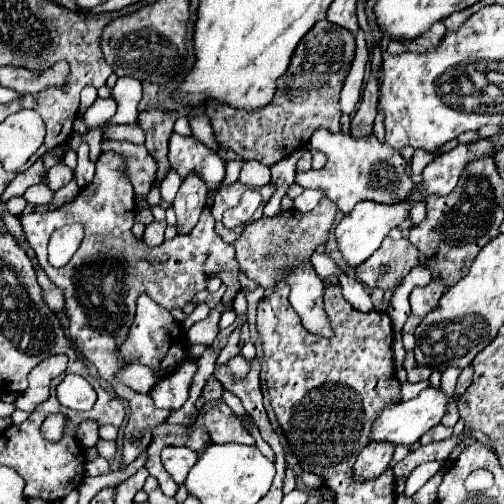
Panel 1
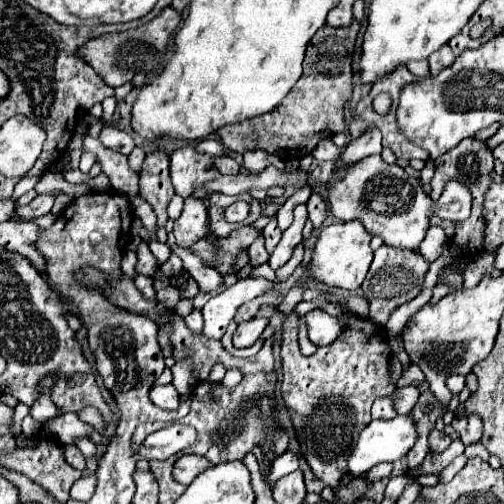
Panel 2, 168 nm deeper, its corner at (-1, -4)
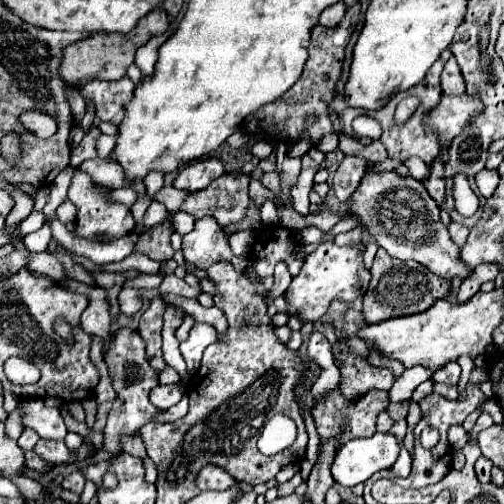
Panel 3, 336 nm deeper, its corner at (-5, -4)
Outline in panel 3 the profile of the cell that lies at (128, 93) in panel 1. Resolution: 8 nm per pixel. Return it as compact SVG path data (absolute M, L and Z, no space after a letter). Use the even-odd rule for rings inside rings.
M168 28L168 32L164 32L164 34L151 38L137 50L134 63L141 70L143 76L149 76L153 73L158 59L158 49L170 34L172 34L172 28Z

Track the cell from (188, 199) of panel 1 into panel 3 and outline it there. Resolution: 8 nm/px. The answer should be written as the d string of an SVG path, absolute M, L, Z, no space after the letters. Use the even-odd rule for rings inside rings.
M210 216L198 218L194 230L182 236L182 252L184 258L198 268L210 268L220 260L230 262L238 274L243 274L247 267L247 259L232 254L226 244L224 230Z

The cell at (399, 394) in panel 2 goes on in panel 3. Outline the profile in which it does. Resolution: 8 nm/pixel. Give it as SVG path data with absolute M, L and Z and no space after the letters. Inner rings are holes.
M410 400L400 403L390 402L387 410L391 418L396 422L402 419L406 419L409 412L409 405L410 405Z

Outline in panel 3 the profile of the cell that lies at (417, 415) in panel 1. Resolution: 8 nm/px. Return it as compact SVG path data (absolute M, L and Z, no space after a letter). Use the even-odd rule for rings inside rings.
M376 432L370 438L346 442L334 462L332 478L342 486L356 486L366 482L372 474L386 470L400 454L400 440L390 432Z

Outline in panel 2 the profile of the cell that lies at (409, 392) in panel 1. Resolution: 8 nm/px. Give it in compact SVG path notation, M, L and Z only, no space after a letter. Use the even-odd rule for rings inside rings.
M388 396L388 398L378 398L376 402L374 402L374 406L372 406L372 418L374 420L378 420L378 418L382 418L382 420L390 420L390 418L394 418L396 416L396 412L394 412L394 408L392 408L392 398Z

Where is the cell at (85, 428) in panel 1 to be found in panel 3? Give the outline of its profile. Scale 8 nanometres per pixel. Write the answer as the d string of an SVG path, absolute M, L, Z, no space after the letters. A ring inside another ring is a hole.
M38 398L22 400L22 416L24 426L34 428L42 438L64 440L64 436L68 434L66 424L58 414L58 408L46 408Z

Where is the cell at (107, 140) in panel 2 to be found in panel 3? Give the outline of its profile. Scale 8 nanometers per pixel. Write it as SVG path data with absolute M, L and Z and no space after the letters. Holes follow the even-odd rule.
M92 126L92 130L84 136L84 140L76 146L76 148L72 148L72 166L76 168L78 164L82 164L84 160L88 160L88 158L94 158L96 156L96 140L102 136L102 132L100 132L100 128L98 126Z

